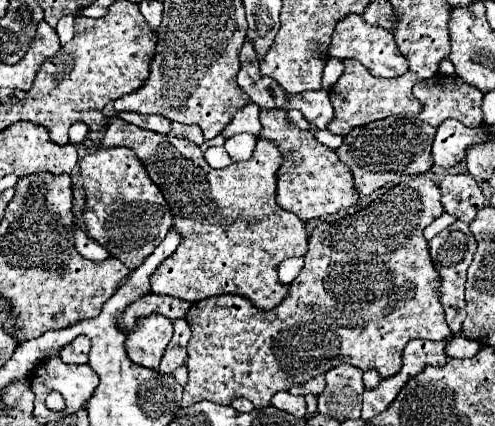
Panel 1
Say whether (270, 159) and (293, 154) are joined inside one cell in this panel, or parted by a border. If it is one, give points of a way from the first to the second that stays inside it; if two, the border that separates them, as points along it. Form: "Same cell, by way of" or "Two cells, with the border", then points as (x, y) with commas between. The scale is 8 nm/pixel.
Two cells, with the border (259, 137), (275, 140), (283, 156), (283, 164), (278, 172), (276, 190), (278, 204), (288, 210), (288, 212), (296, 214), (305, 223)

